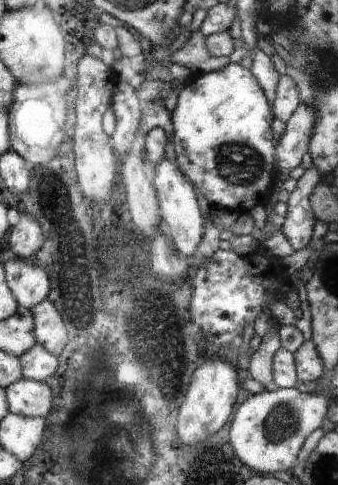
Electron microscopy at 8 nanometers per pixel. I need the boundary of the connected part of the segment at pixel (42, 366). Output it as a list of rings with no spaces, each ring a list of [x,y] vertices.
[[[36,343],[28,352],[20,357],[23,366],[23,379],[29,381],[47,382],[47,379],[57,371],[59,361],[54,353],[49,353],[44,345]]]

